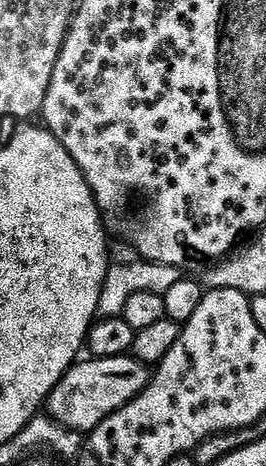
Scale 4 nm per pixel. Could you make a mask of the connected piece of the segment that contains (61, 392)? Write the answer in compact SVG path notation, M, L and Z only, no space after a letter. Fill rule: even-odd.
M134 355L113 359L91 357L86 360L80 360L68 369L57 387L47 396L45 406L46 412L54 421L84 435L90 434L102 421L109 419L109 415L113 415L146 391L153 376L152 370L142 365Z

